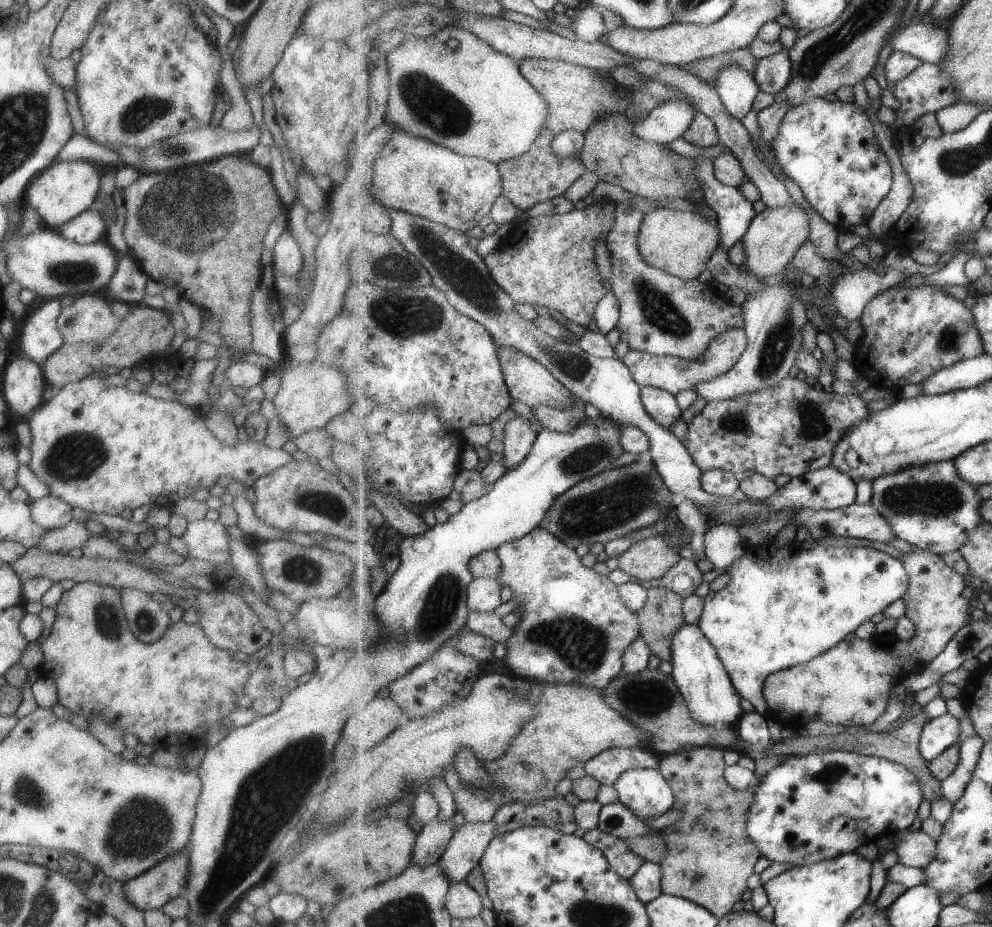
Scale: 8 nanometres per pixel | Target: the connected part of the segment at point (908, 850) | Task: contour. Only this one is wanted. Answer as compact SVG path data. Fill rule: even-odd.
M922 828L916 831L906 829L896 842L898 862L903 865L924 869L937 854L937 840Z

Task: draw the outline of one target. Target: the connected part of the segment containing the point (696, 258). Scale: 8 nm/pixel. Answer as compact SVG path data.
M665 208L652 210L644 216L638 236L639 250L651 266L685 280L696 279L703 270L707 270L711 256L721 244L722 231L717 220L712 220L697 211L677 211Z

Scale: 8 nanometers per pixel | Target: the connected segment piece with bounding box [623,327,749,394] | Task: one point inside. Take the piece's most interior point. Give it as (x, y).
(674, 374)

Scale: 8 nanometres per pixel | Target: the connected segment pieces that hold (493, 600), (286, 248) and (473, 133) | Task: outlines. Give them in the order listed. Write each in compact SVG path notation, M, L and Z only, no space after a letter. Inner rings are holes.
M475 577L468 588L468 607L471 611L492 613L501 600L501 582L493 577Z
M287 227L276 238L272 248L272 266L274 272L279 272L293 278L301 270L301 252L297 241L293 239L290 229Z
M446 26L427 38L408 36L395 50L386 53L390 80L390 95L386 102L387 120L402 131L436 142L470 157L481 157L498 165L507 159L525 154L546 126L549 103L523 76L519 61L497 50L473 31L458 26ZM449 38L458 41L455 50L449 48Z

